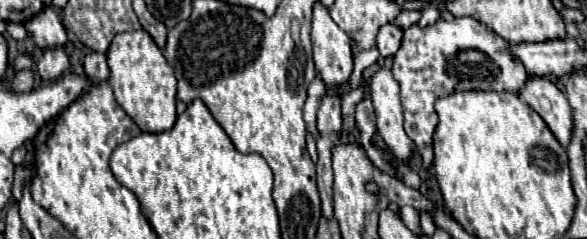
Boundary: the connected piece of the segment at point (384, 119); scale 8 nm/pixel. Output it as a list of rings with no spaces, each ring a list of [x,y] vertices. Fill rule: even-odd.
[[[380,67],[372,81],[372,103],[376,111],[376,127],[386,145],[400,161],[408,161],[412,153],[412,141],[406,137],[402,129],[402,105],[400,105],[400,85],[396,83],[390,69]]]

